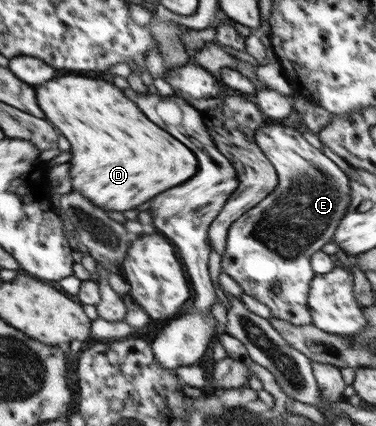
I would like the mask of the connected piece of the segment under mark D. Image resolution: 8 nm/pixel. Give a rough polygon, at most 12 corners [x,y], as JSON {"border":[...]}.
{"border":[[106,80],[38,86],[74,190],[124,212],[198,158]]}

